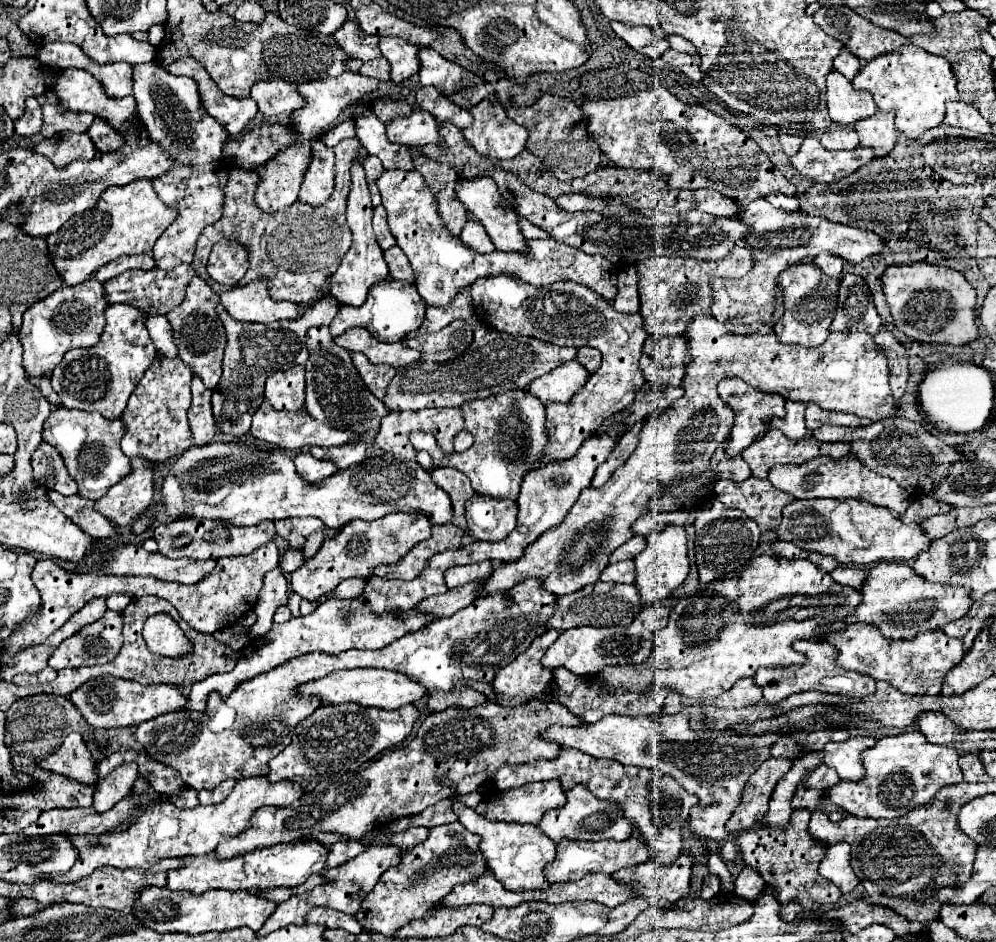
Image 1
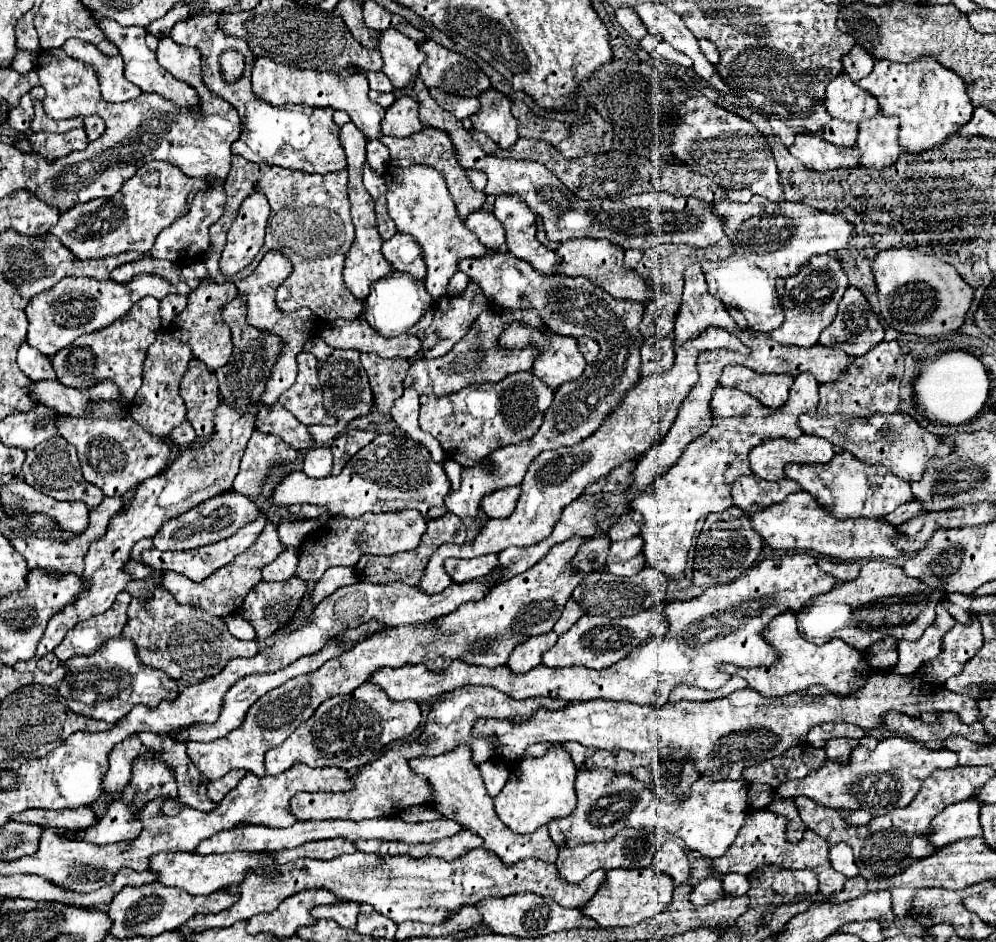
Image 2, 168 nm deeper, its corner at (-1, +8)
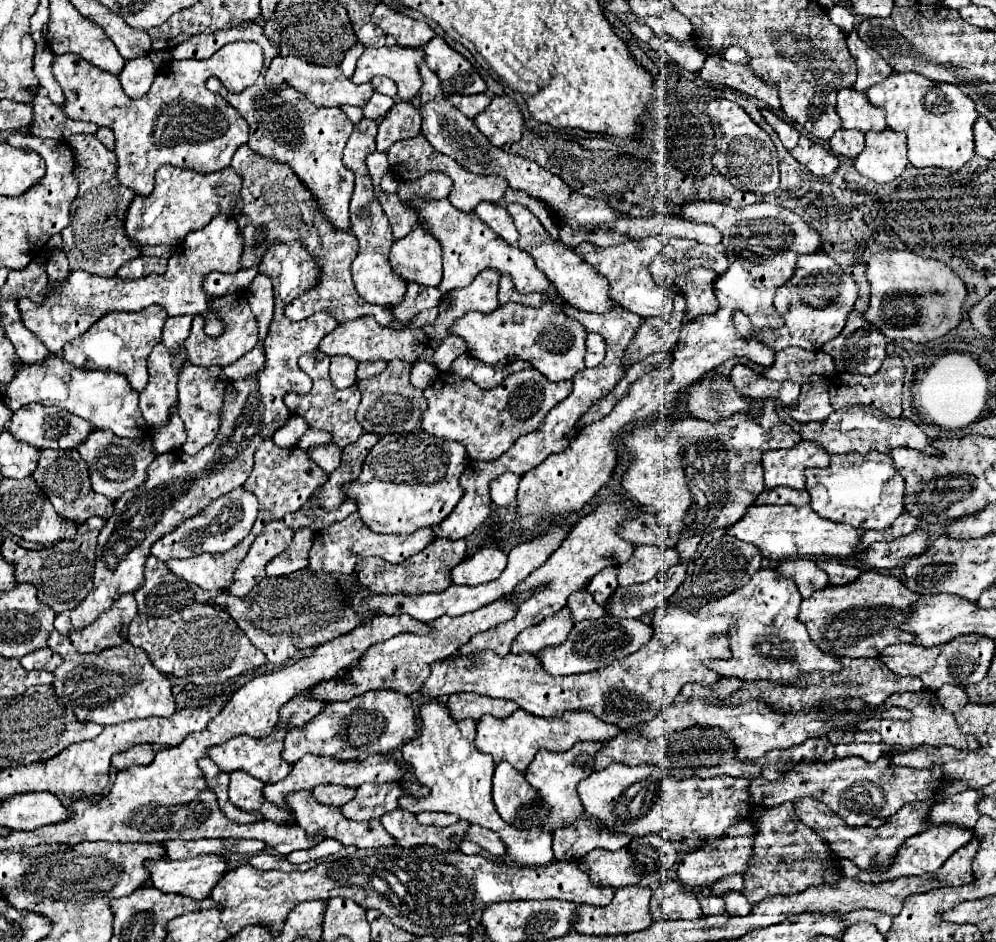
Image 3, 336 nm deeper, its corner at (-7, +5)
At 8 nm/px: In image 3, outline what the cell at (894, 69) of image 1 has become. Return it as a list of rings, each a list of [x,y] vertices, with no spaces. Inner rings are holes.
[[[892,72],[884,82],[870,86],[866,96],[872,104],[886,110],[888,128],[906,132],[908,160],[912,166],[938,166],[956,172],[974,156],[972,126],[980,114],[972,98],[956,84],[932,82],[916,72]]]

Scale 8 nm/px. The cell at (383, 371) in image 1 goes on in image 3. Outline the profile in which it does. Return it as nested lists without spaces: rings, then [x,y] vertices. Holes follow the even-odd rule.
[[[392,360],[388,362],[386,370],[372,376],[370,380],[358,382],[358,388],[362,392],[362,402],[356,412],[356,420],[366,432],[374,434],[400,434],[400,432],[412,432],[420,424],[422,412],[426,410],[426,400],[422,396],[422,390],[414,388],[408,378],[410,378],[412,364],[402,362],[402,360]]]

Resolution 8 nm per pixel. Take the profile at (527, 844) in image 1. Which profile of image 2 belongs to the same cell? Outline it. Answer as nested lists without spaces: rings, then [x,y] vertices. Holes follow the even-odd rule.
[[[458,745],[456,749],[442,753],[438,757],[424,757],[424,755],[416,757],[410,761],[410,769],[416,775],[426,777],[428,785],[432,787],[432,799],[428,805],[440,811],[446,819],[454,819],[462,823],[466,829],[470,829],[472,833],[480,835],[484,841],[484,849],[500,857],[504,863],[518,863],[518,859],[526,859],[526,857],[536,857],[548,863],[556,863],[558,847],[554,847],[554,841],[550,839],[546,827],[540,827],[536,833],[530,833],[530,835],[518,835],[518,833],[512,833],[498,819],[492,797],[486,793],[480,769],[472,761],[472,751],[468,745],[462,745],[462,747]]]

